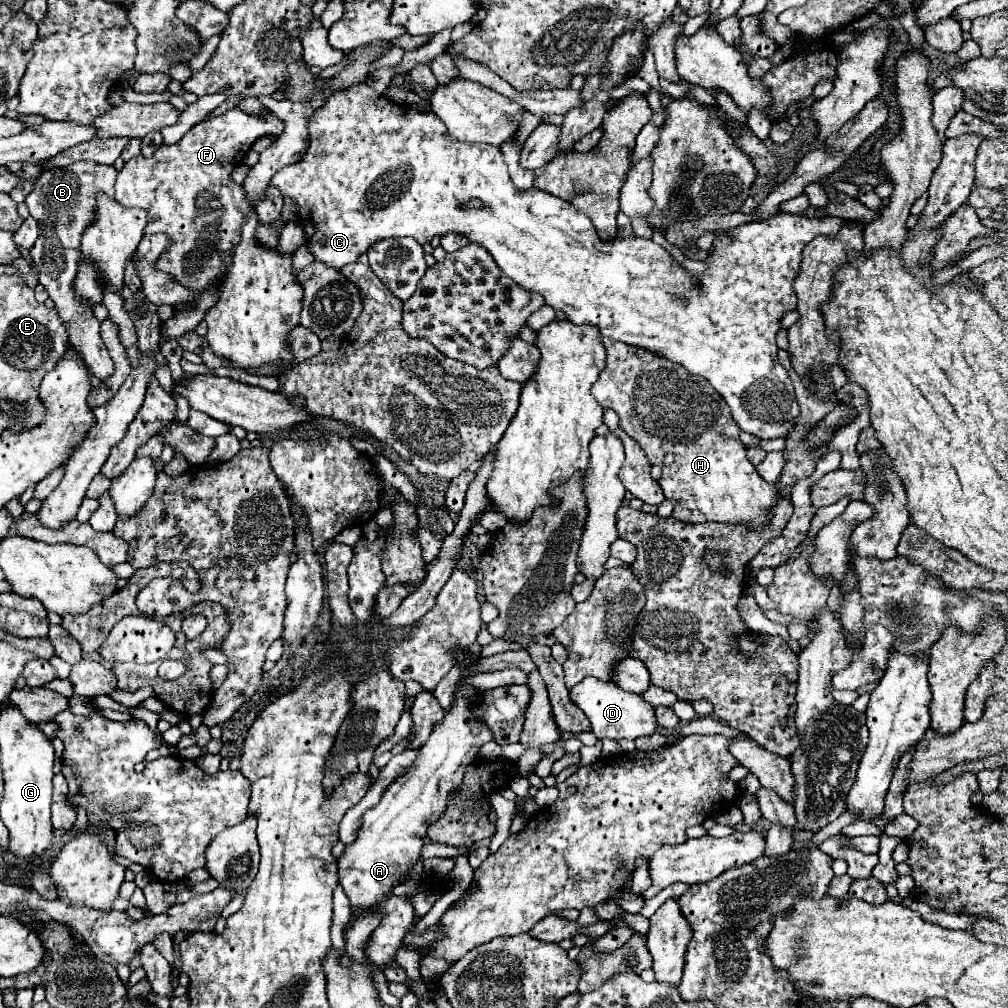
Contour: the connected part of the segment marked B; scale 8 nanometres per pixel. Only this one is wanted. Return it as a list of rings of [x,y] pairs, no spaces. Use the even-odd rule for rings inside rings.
[[[77,162],[73,166],[73,172],[71,170],[43,172],[33,192],[25,198],[25,204],[31,216],[39,222],[39,238],[31,248],[31,258],[39,268],[39,282],[45,286],[45,290],[49,292],[49,298],[55,302],[55,308],[67,328],[71,344],[81,352],[85,364],[101,382],[113,374],[115,364],[99,336],[99,320],[95,317],[92,306],[89,302],[81,301],[80,298],[80,301],[75,301],[73,280],[79,268],[79,258],[81,258],[79,246],[81,246],[83,230],[87,230],[87,226],[95,222],[97,196],[107,194],[109,198],[113,198],[115,178],[117,178],[115,166]]]

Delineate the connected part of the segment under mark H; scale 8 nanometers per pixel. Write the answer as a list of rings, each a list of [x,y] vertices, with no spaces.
[[[603,338],[601,342],[607,350],[607,366],[595,382],[591,394],[603,408],[611,408],[621,416],[623,430],[645,450],[651,464],[663,464],[665,454],[675,456],[675,462],[663,468],[663,476],[659,480],[665,498],[677,502],[673,518],[689,523],[714,521],[747,524],[749,528],[765,526],[769,522],[769,508],[775,506],[779,496],[775,486],[765,482],[749,462],[745,454],[747,450],[739,440],[741,430],[735,424],[729,406],[713,390],[713,386],[705,378],[689,374],[683,366],[643,348],[615,342],[613,338]]]

